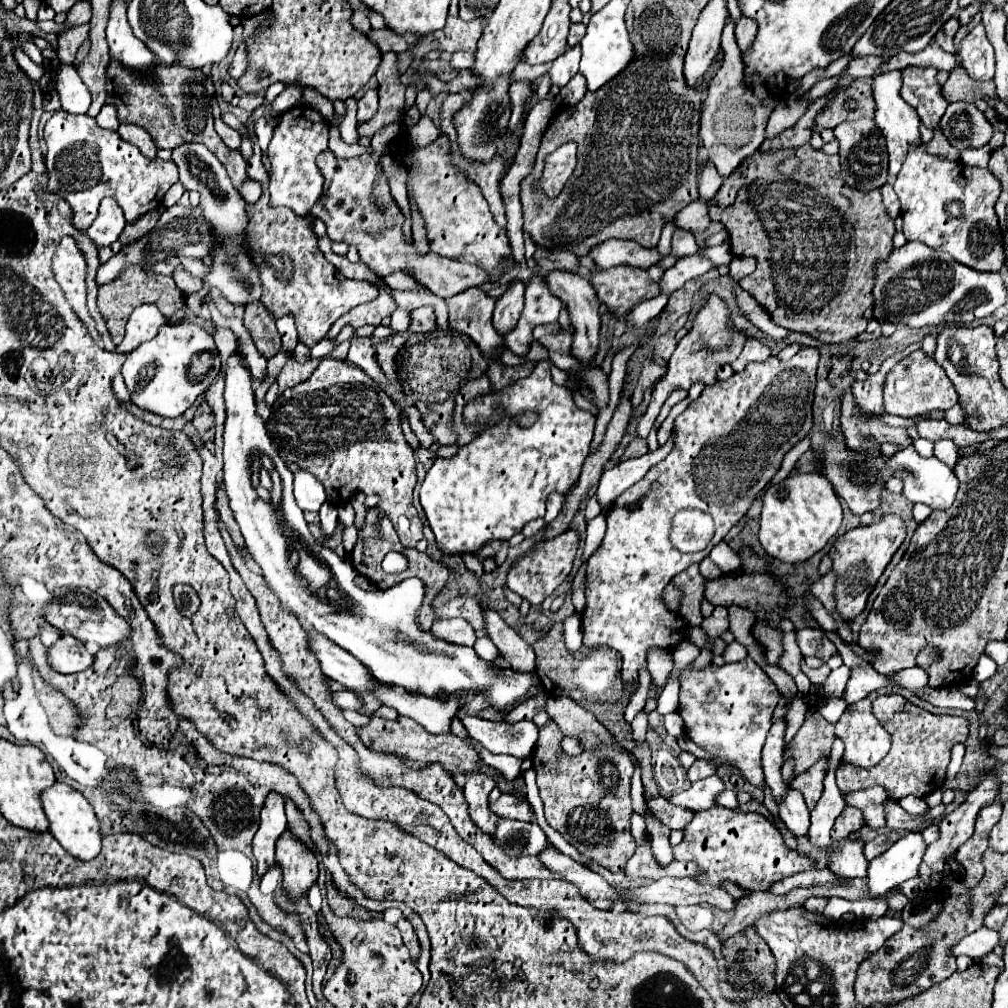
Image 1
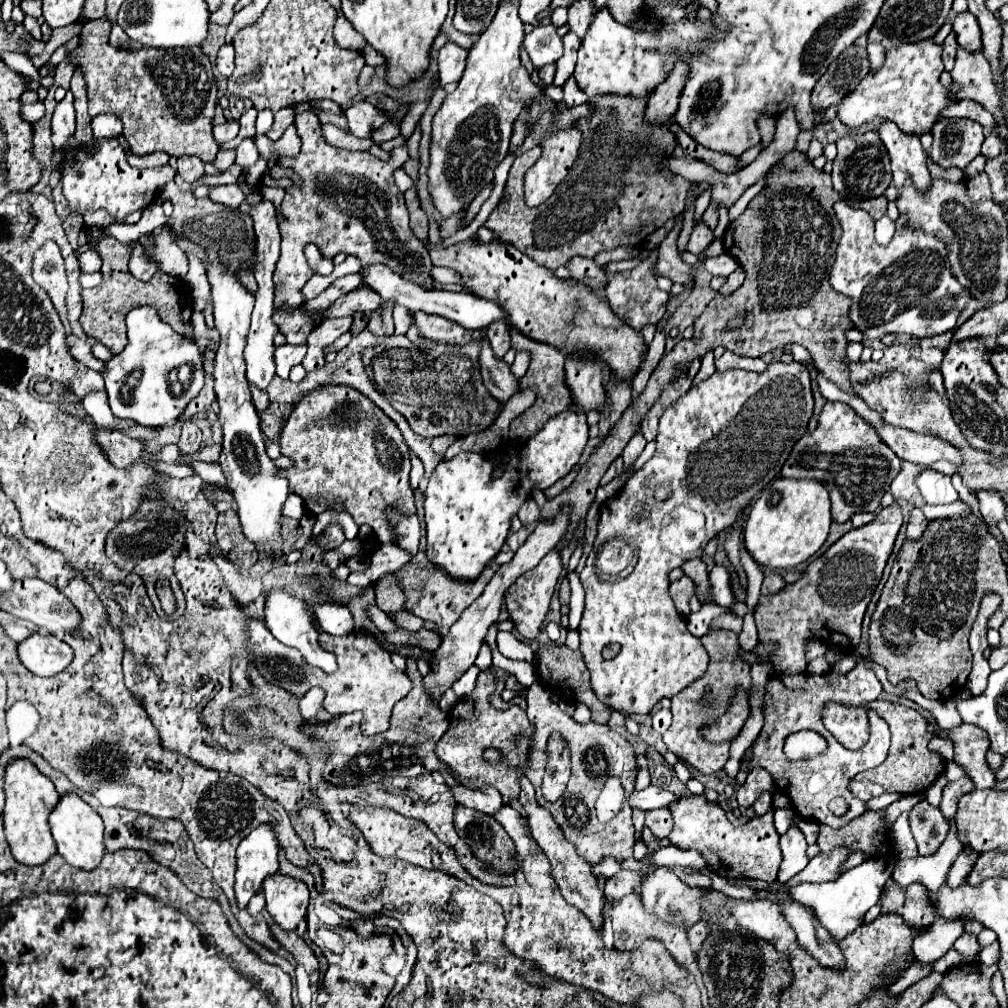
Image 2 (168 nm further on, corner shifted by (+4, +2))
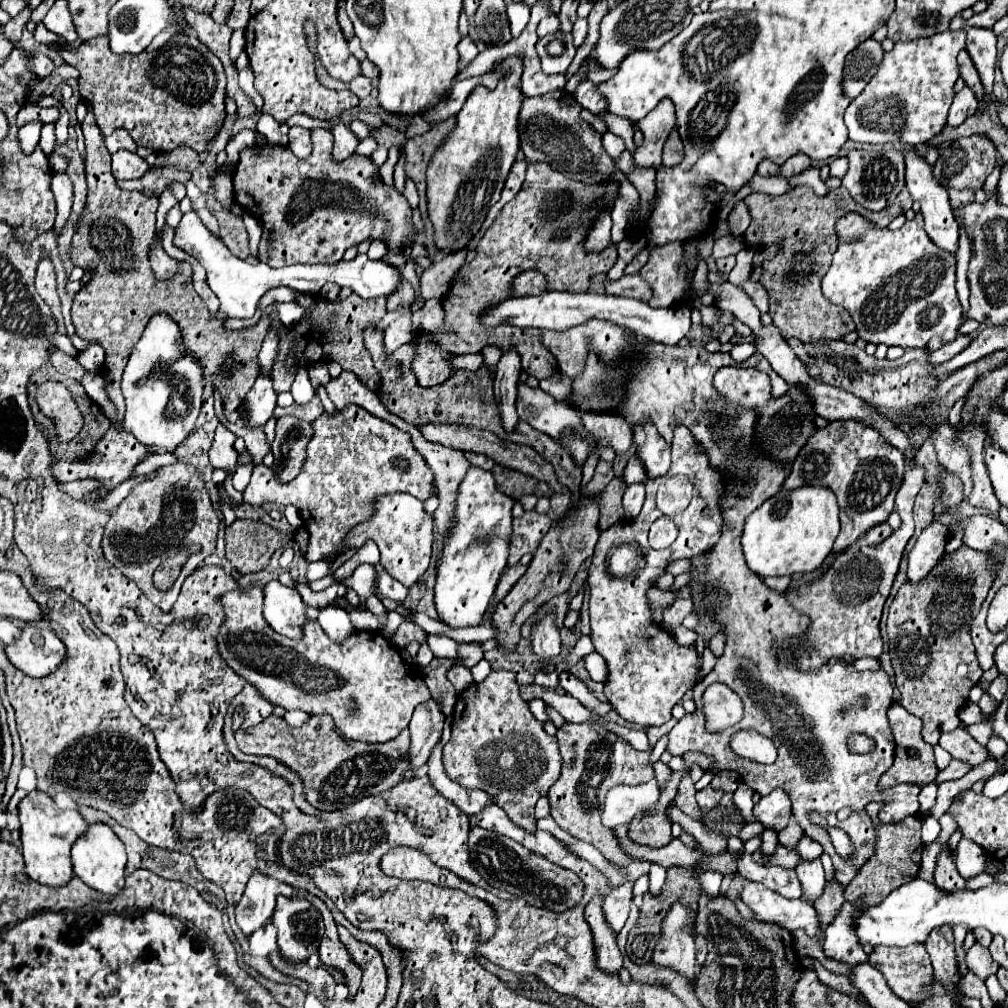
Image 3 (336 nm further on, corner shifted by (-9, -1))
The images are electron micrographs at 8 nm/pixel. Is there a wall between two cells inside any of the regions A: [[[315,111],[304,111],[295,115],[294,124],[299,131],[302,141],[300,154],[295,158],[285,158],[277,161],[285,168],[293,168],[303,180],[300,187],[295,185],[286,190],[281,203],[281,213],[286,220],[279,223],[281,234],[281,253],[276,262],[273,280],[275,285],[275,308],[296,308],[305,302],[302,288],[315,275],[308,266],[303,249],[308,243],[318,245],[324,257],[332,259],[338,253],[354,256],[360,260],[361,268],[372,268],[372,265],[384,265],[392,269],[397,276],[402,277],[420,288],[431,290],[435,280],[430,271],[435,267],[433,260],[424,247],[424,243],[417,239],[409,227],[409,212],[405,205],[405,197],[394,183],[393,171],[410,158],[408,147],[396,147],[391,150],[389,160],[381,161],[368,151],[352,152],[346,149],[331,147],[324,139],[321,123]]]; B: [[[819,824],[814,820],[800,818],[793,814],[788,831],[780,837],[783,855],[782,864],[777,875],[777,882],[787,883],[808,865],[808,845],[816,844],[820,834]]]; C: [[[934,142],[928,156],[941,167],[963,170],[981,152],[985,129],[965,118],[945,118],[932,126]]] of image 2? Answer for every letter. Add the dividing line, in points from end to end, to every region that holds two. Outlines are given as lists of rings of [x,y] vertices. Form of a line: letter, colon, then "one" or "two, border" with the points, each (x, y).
A: one
B: two, border (803, 820), (797, 825), (808, 844)
C: one

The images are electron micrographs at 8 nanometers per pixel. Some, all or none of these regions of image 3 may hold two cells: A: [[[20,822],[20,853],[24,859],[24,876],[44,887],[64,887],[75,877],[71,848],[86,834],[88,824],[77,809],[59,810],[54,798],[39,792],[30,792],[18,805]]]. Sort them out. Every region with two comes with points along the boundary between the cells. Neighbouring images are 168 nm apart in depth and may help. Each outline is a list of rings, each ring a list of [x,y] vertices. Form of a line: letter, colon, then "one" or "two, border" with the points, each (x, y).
A: one

